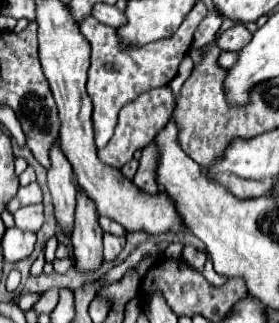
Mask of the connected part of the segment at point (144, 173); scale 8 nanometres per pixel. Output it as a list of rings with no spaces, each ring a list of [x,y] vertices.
[[[155,140],[145,146],[145,150],[139,158],[139,170],[133,178],[133,182],[137,186],[141,186],[145,192],[151,192],[151,194],[159,190],[159,184],[157,184],[157,178],[155,178],[157,166],[159,166],[159,154],[157,152],[159,152],[159,146],[157,146]]]

